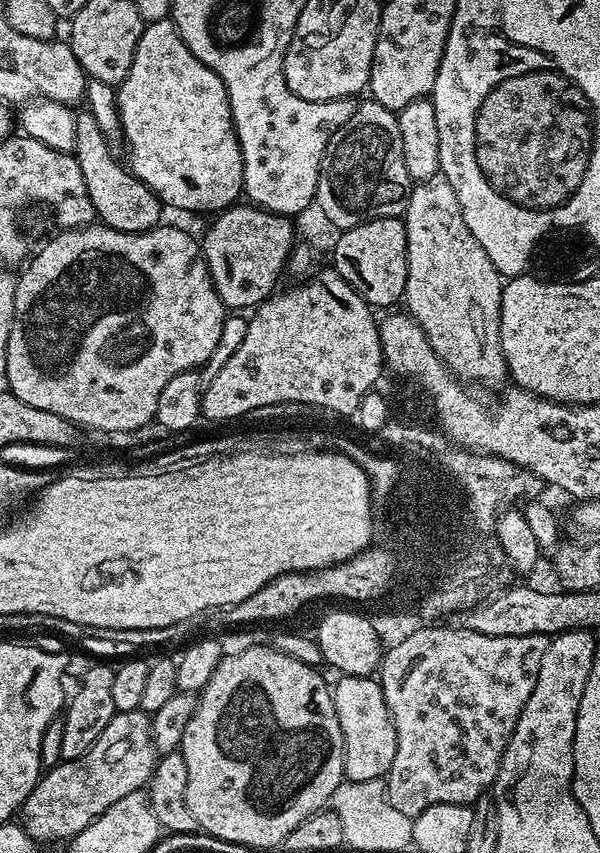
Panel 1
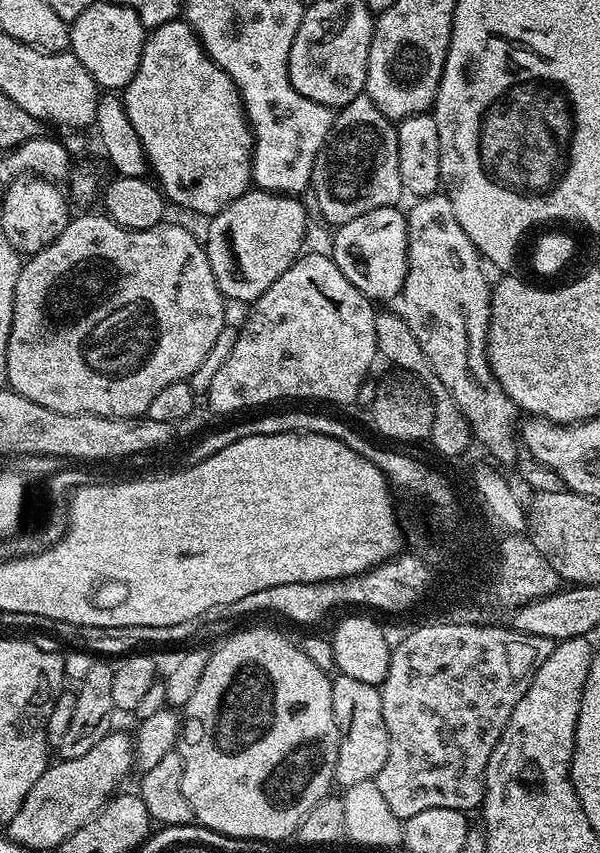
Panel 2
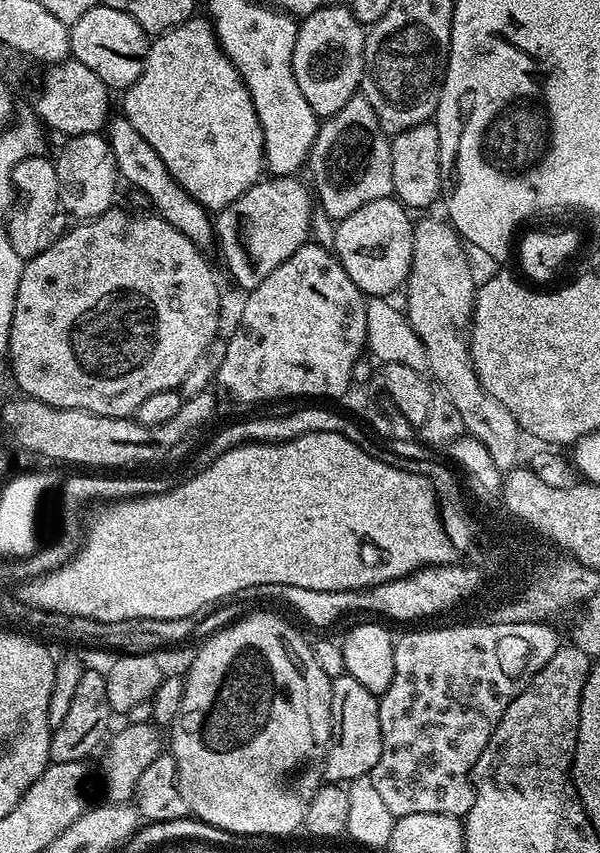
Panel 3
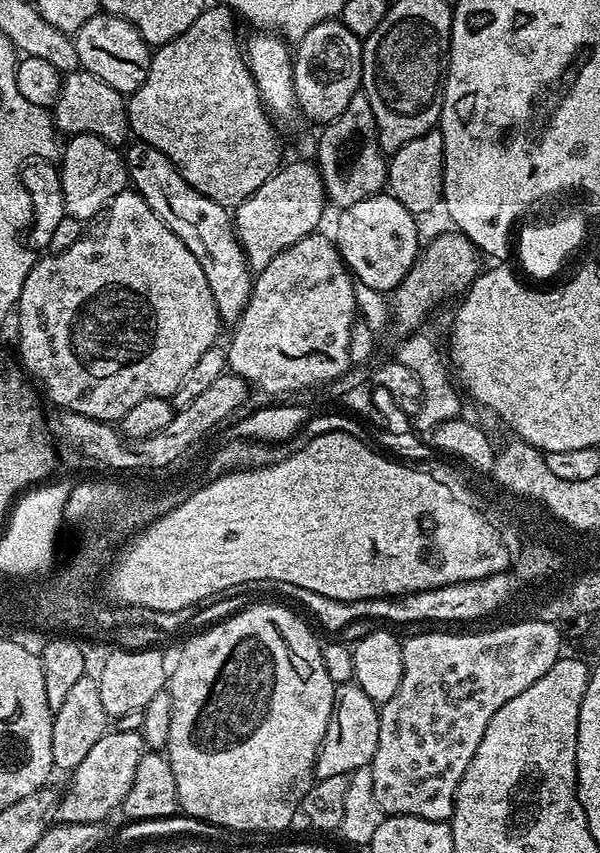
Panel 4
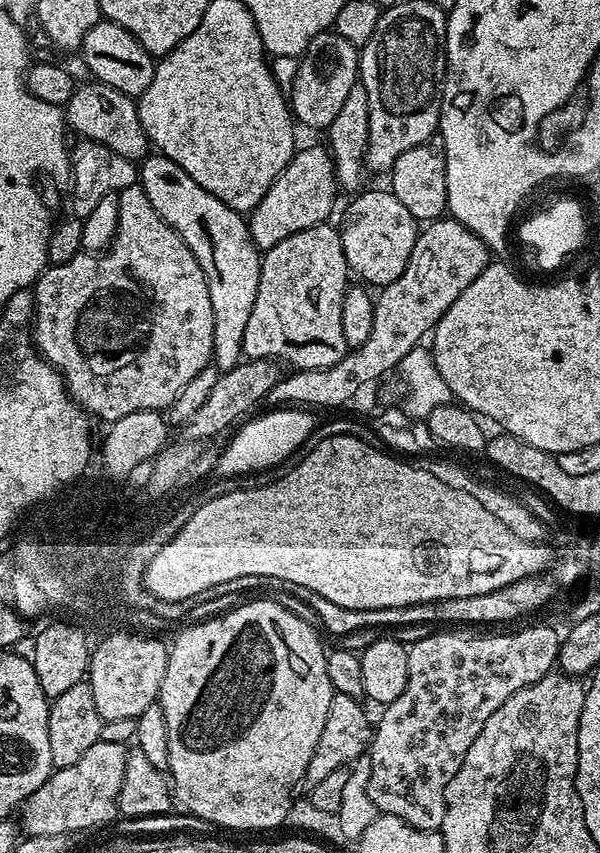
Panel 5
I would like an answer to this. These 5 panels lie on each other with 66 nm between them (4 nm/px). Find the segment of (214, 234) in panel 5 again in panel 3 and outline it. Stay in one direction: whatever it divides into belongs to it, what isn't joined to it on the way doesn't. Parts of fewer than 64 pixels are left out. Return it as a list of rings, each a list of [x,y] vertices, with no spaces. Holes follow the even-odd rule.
[[[113,115],[106,125],[106,137],[117,162],[119,179],[125,185],[133,184],[138,191],[145,192],[149,202],[156,207],[153,208],[155,215],[161,216],[166,222],[170,222],[170,226],[186,234],[186,238],[190,238],[190,242],[194,242],[197,248],[208,250],[208,247],[213,247],[214,220],[209,209],[190,198],[190,194],[186,194],[186,190],[182,190],[180,184],[174,182],[170,172],[166,170],[166,164],[162,162],[162,158],[158,158],[158,150],[154,150],[154,146],[150,146],[150,142],[146,142],[146,138],[138,134],[138,130],[134,130],[127,116]]]

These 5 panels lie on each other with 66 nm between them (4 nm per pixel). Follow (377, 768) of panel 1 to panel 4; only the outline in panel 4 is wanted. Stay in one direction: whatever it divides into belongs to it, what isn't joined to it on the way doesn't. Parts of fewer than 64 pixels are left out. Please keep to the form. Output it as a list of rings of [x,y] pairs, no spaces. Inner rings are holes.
[[[355,682],[337,684],[330,722],[326,726],[324,741],[320,743],[320,751],[316,754],[315,779],[334,778],[334,774],[349,777],[359,768],[369,767],[374,750],[378,750],[379,725],[379,707],[373,700],[366,698],[366,690],[359,688]]]

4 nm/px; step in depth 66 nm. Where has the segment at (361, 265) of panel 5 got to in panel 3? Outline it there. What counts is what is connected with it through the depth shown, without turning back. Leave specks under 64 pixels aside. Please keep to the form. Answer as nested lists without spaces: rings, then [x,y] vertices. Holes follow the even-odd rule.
[[[389,198],[378,202],[366,202],[362,210],[354,210],[336,227],[334,255],[340,265],[350,274],[354,286],[358,286],[365,297],[391,297],[405,287],[408,271],[412,268],[414,220],[409,209],[399,200]]]

